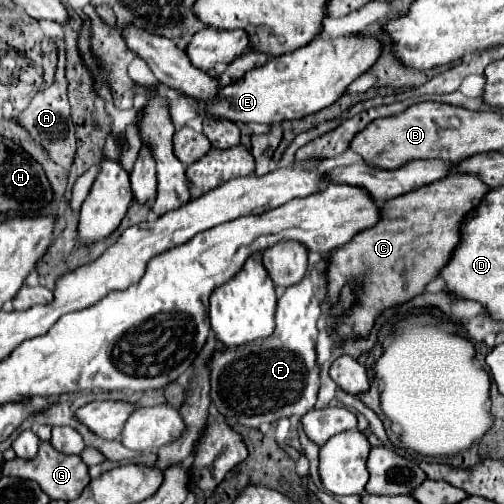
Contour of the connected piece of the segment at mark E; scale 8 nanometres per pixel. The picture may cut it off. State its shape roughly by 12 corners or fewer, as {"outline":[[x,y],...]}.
{"outline":[[372,37],[314,39],[204,101],[216,121],[302,119],[380,55]]}

